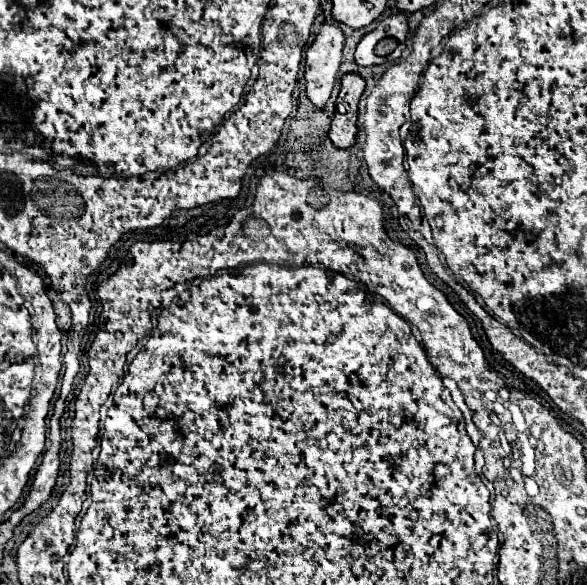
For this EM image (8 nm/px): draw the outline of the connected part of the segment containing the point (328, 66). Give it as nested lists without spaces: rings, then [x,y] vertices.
[[[324,22],[312,46],[306,50],[306,94],[316,108],[324,108],[330,98],[344,50],[344,32],[338,22]]]

